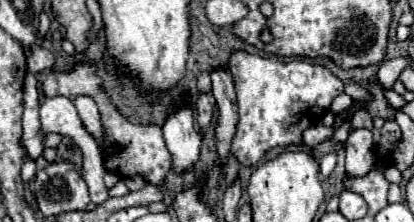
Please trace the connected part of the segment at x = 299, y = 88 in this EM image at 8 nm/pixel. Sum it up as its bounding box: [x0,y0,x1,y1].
[229,51,343,165]

